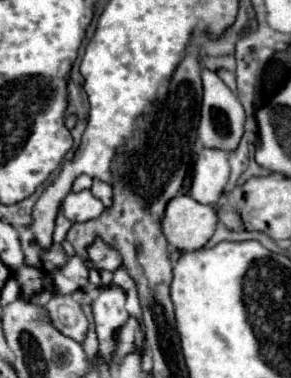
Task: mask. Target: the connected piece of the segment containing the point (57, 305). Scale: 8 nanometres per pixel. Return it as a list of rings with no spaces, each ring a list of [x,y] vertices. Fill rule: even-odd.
[[[54,294],[52,300],[46,306],[50,320],[54,324],[54,328],[58,328],[64,336],[82,342],[86,338],[86,330],[88,330],[88,320],[84,316],[84,312],[80,310],[80,304],[72,300],[72,296],[62,296],[62,294]]]

